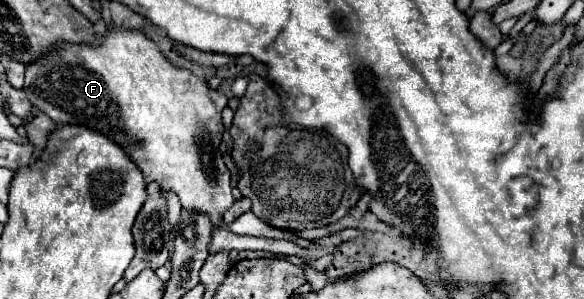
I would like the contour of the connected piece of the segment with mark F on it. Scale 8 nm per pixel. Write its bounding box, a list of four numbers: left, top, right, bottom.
[24,25,234,227]

